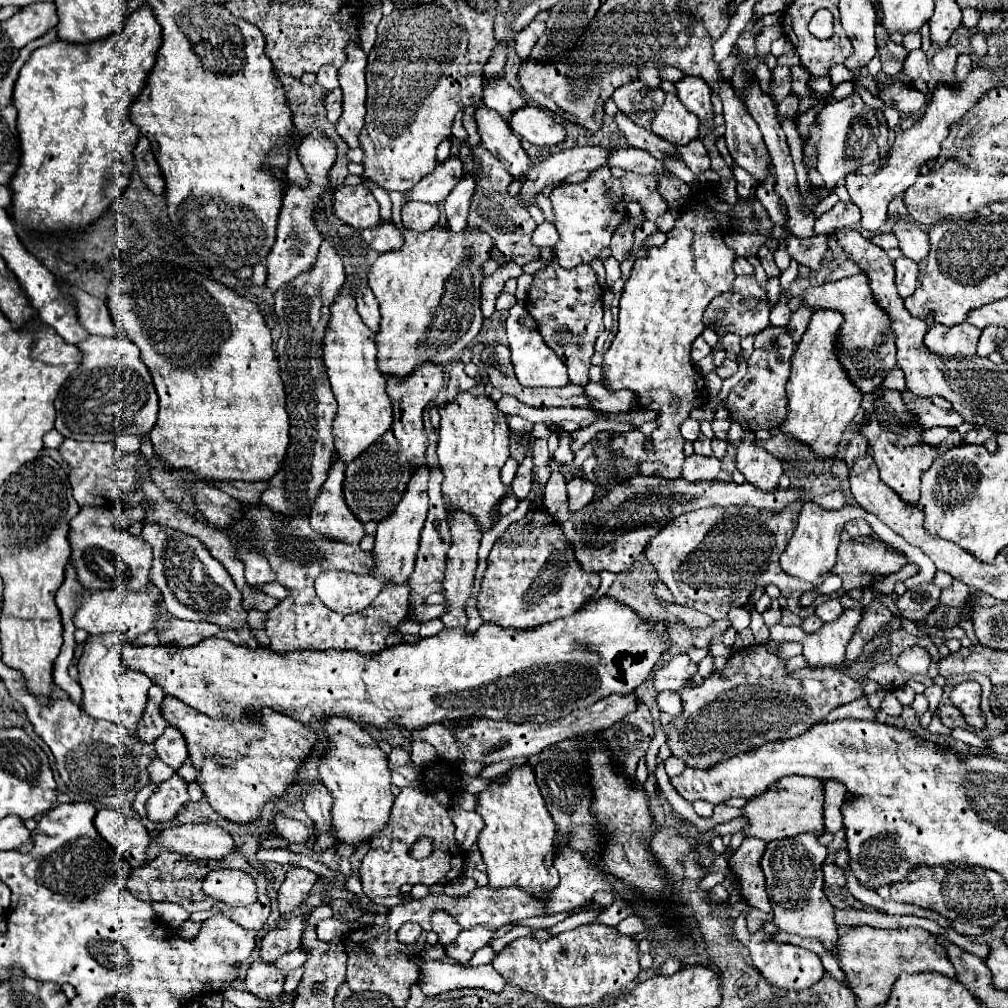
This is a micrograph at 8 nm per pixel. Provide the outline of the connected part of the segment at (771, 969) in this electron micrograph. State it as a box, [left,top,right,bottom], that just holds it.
[734,914,824,990]

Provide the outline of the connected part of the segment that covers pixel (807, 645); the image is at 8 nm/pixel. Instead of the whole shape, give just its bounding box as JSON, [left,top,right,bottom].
[770,606,862,664]

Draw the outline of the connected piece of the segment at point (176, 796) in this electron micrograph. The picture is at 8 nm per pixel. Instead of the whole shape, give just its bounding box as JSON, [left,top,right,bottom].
[146,774,190,824]

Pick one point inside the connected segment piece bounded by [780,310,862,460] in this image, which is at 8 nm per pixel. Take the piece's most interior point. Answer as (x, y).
(822, 402)

